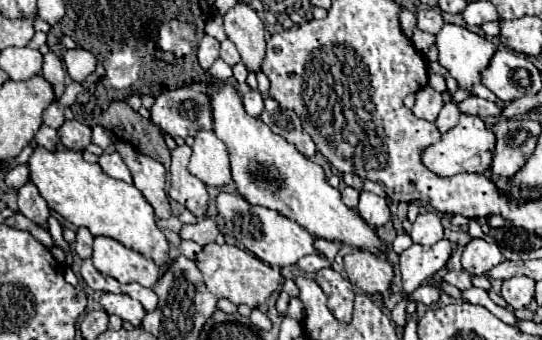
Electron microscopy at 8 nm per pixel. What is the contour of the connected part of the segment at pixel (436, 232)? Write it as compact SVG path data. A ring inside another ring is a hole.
M423 213L415 219L413 229L411 229L411 239L413 243L419 245L433 245L439 239L443 239L443 225L441 225L441 217L437 213Z

